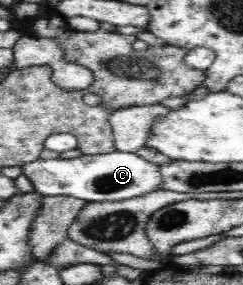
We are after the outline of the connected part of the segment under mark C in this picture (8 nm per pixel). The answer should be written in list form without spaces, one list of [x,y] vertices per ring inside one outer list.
[[[113,151],[101,155],[82,154],[71,159],[37,160],[22,167],[22,174],[43,196],[69,196],[87,202],[112,202],[146,196],[160,190],[160,166],[136,153]]]

